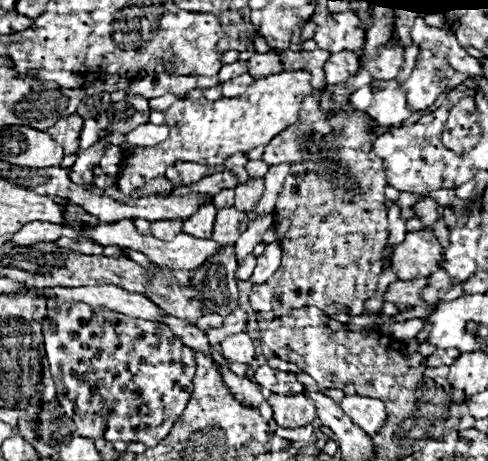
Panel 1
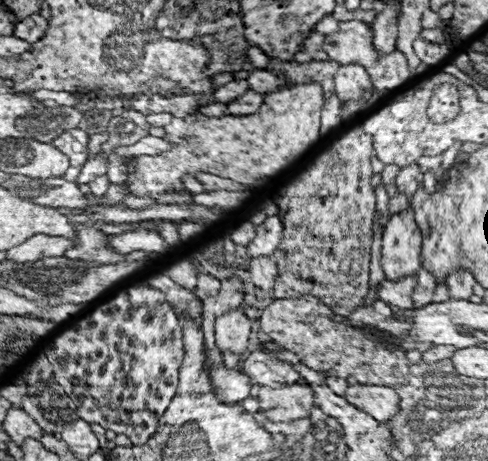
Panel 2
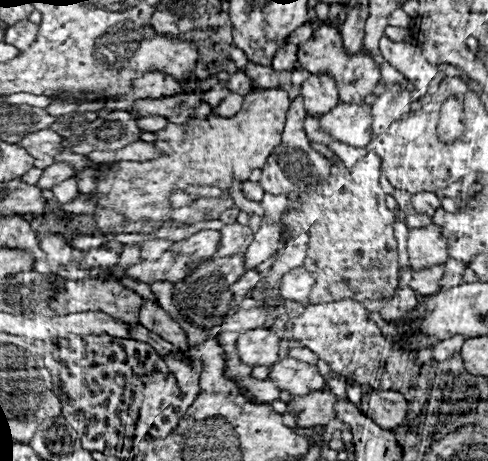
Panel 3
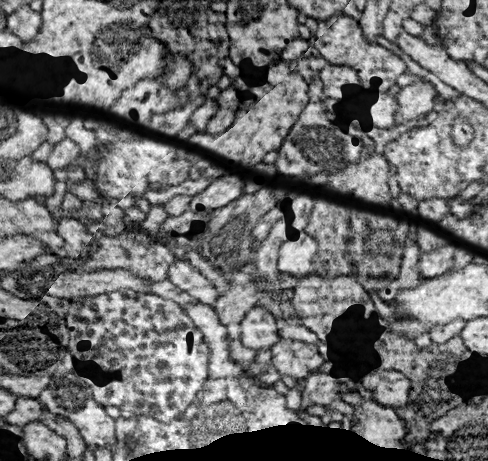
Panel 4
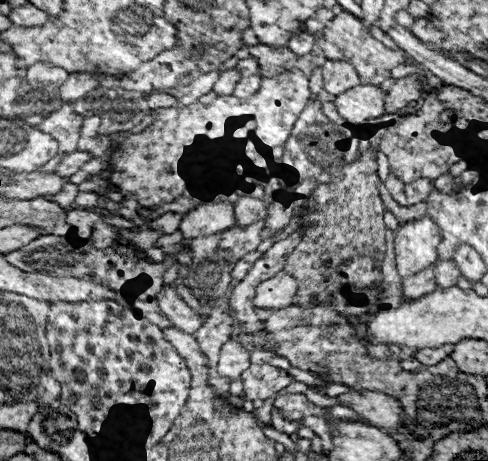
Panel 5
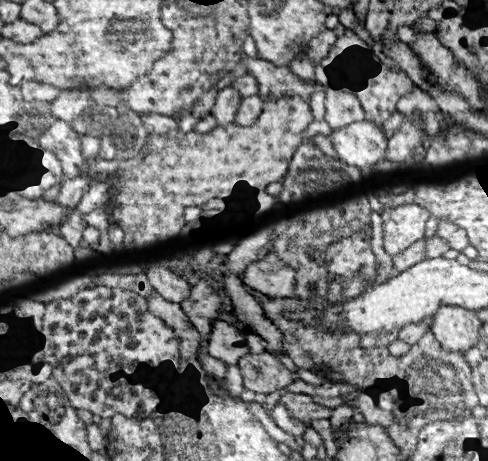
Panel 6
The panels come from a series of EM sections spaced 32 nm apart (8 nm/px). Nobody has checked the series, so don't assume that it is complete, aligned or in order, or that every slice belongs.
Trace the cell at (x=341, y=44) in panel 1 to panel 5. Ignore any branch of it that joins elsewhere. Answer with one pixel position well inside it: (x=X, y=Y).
(x=346, y=40)

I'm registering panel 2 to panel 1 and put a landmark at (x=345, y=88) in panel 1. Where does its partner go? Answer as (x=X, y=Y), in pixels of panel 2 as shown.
(x=357, y=99)

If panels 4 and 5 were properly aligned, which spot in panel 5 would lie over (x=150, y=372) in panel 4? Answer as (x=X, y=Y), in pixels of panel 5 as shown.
(x=134, y=398)

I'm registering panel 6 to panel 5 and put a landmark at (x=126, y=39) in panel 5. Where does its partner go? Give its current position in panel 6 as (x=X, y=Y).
(x=122, y=48)

